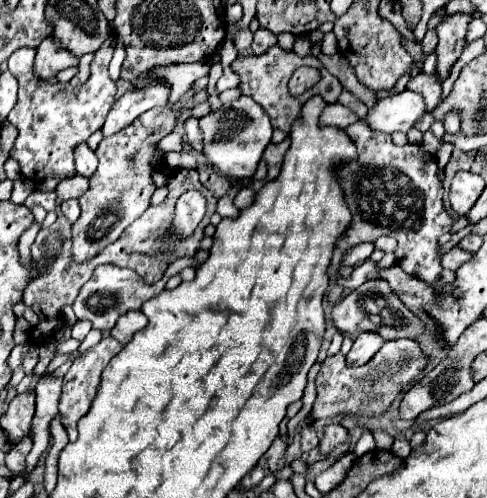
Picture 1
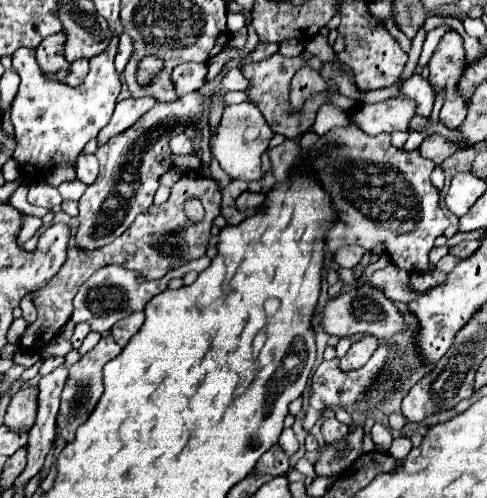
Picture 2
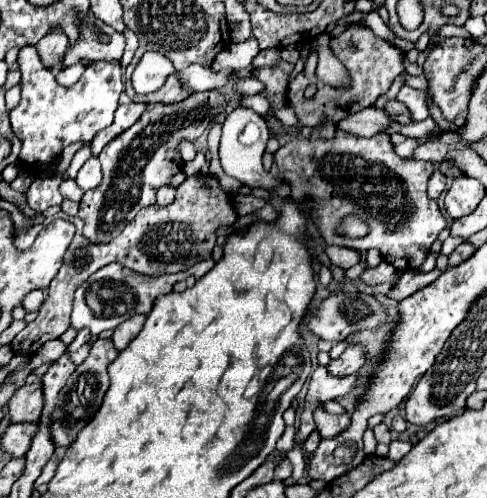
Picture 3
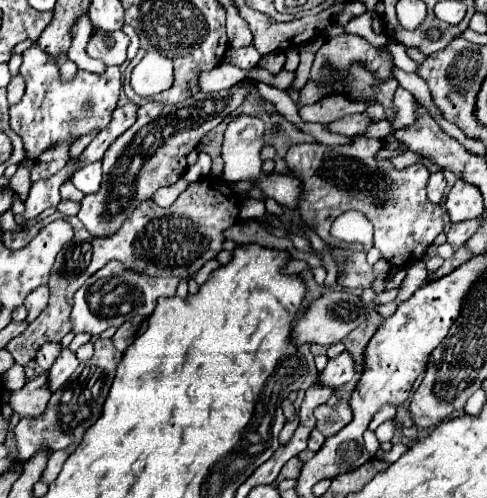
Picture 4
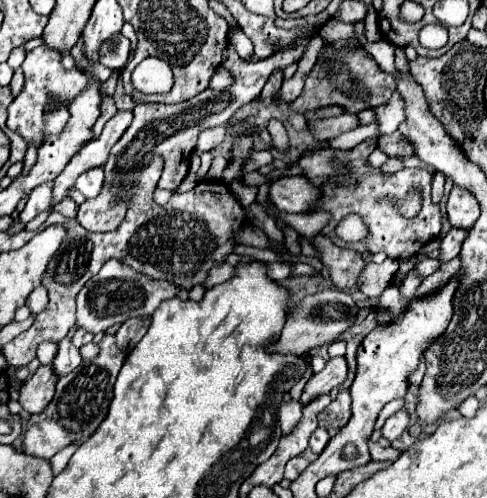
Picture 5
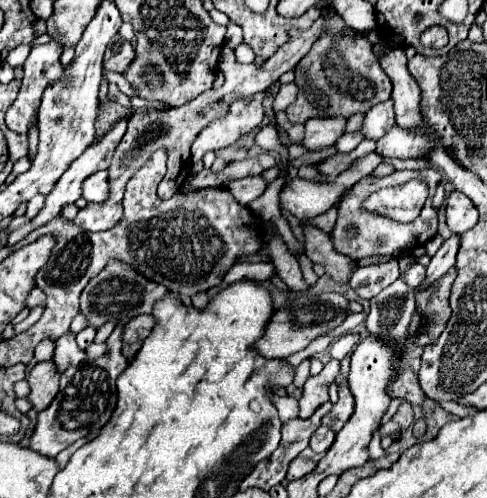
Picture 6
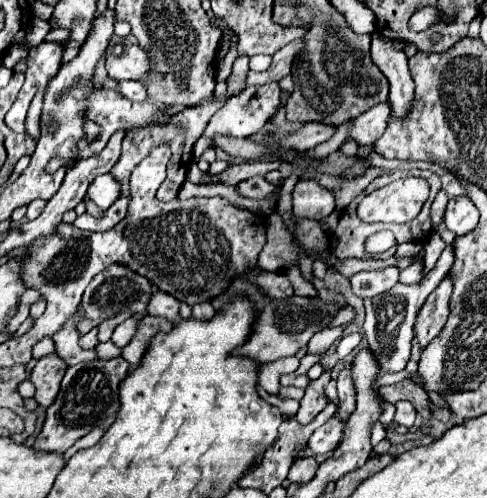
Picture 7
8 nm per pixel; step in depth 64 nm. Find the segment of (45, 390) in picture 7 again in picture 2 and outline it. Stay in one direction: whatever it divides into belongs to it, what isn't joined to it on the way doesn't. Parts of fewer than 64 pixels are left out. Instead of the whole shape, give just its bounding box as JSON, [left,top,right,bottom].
[4,386,36,432]

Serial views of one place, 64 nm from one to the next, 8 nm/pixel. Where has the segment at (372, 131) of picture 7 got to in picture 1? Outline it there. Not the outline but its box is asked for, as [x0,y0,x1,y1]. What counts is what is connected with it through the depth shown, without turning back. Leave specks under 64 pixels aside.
[408,72,442,112]

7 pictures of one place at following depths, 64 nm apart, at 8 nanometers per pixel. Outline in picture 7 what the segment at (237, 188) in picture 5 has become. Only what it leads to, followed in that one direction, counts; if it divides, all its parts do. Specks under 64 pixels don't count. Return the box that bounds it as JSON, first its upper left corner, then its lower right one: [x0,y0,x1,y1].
[236,176,274,200]

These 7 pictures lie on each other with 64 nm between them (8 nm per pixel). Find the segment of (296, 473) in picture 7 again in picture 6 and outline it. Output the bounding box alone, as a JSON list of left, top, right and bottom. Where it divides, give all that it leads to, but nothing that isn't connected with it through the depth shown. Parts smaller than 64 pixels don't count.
[286,456,316,482]

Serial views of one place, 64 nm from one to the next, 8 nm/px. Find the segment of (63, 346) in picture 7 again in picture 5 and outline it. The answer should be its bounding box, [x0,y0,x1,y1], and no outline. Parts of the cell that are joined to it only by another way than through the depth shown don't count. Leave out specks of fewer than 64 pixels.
[52,338,82,378]

